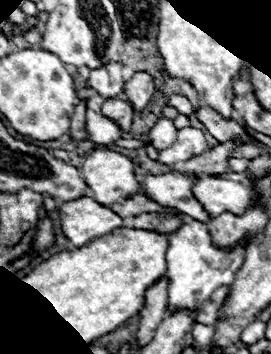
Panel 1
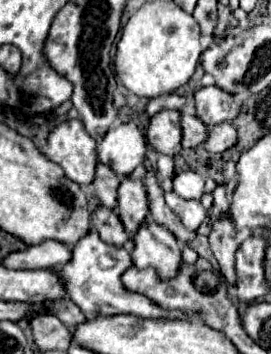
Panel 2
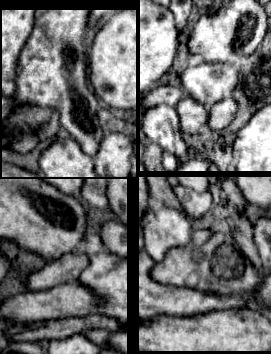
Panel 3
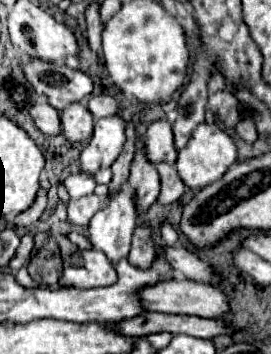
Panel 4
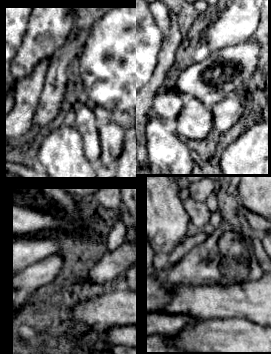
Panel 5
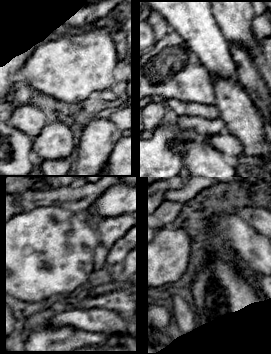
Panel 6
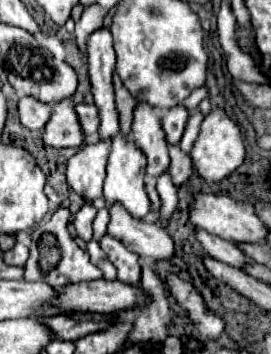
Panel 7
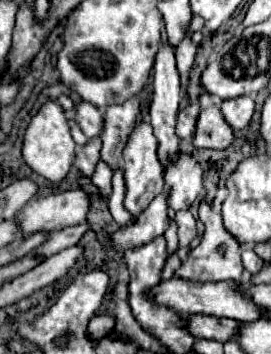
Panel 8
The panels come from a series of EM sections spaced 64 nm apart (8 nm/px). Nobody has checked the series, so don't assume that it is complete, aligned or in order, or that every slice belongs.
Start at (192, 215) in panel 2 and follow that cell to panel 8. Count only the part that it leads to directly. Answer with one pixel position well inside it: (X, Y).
(188, 229)

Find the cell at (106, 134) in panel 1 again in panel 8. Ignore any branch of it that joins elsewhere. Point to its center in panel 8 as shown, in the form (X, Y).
(185, 181)

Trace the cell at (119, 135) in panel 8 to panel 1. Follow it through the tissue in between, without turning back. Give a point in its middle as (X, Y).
(171, 190)

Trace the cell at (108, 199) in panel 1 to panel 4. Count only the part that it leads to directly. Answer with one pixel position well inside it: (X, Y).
(159, 142)

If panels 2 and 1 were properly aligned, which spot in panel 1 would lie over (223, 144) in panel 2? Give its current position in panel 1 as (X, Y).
(148, 84)

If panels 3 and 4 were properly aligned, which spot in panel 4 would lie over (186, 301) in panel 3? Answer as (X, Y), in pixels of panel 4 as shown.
(87, 305)

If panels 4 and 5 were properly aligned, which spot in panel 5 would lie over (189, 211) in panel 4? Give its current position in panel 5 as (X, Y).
(94, 223)

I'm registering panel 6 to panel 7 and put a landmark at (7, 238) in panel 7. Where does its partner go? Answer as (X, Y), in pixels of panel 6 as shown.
(121, 34)

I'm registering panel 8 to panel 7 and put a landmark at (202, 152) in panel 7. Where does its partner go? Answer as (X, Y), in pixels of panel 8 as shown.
(68, 152)

